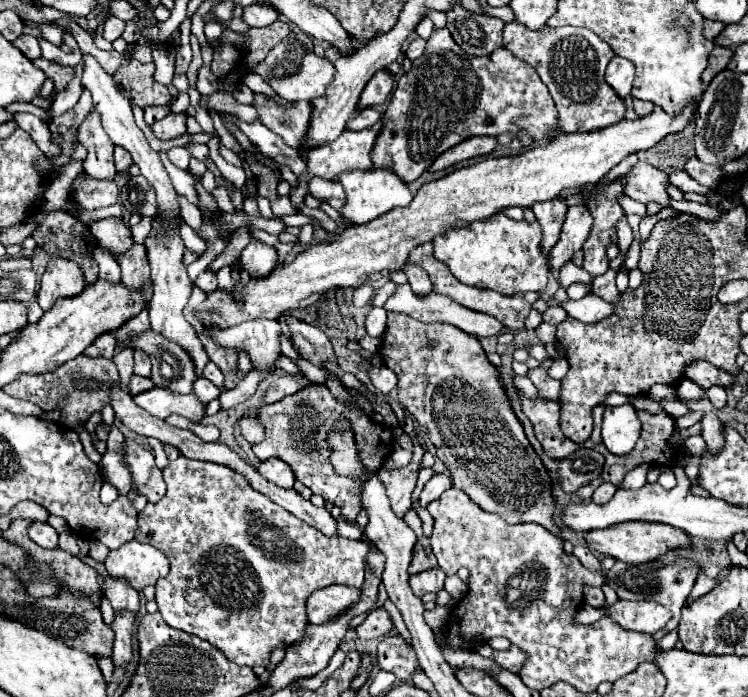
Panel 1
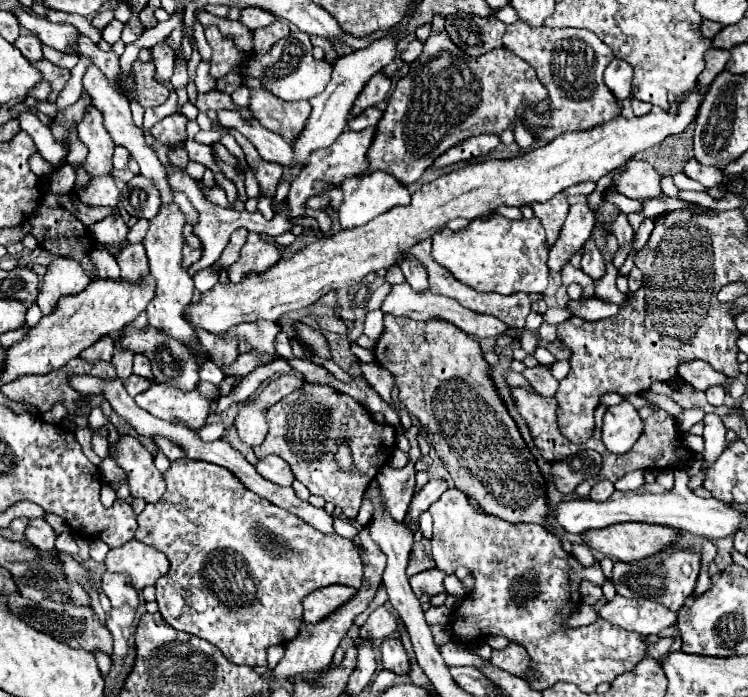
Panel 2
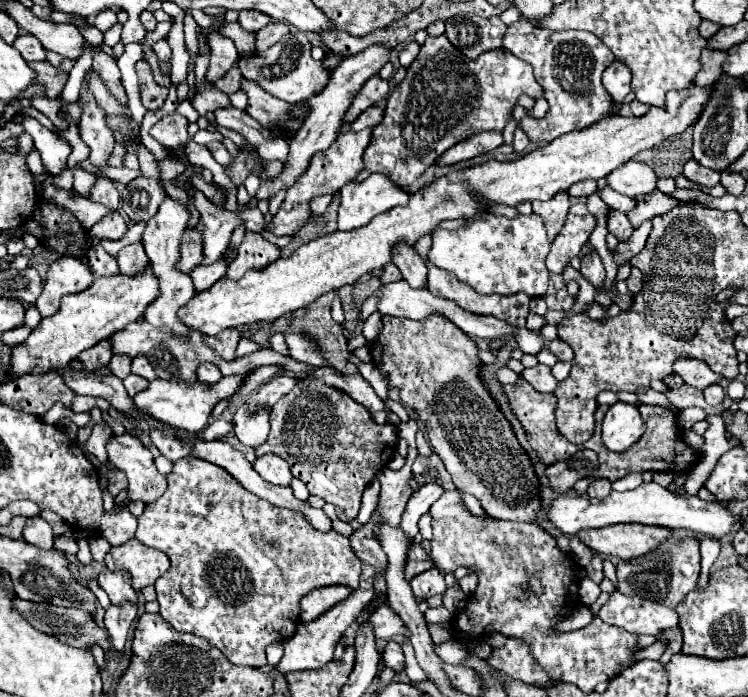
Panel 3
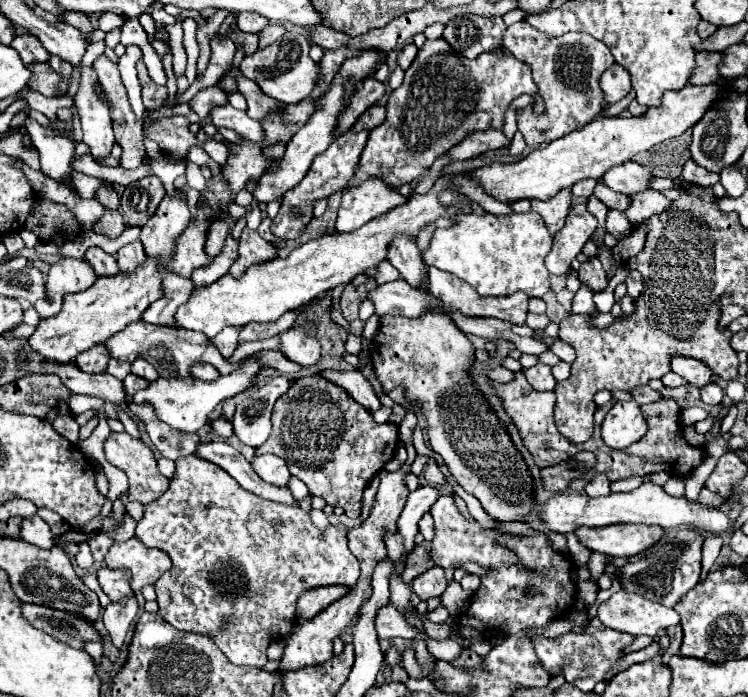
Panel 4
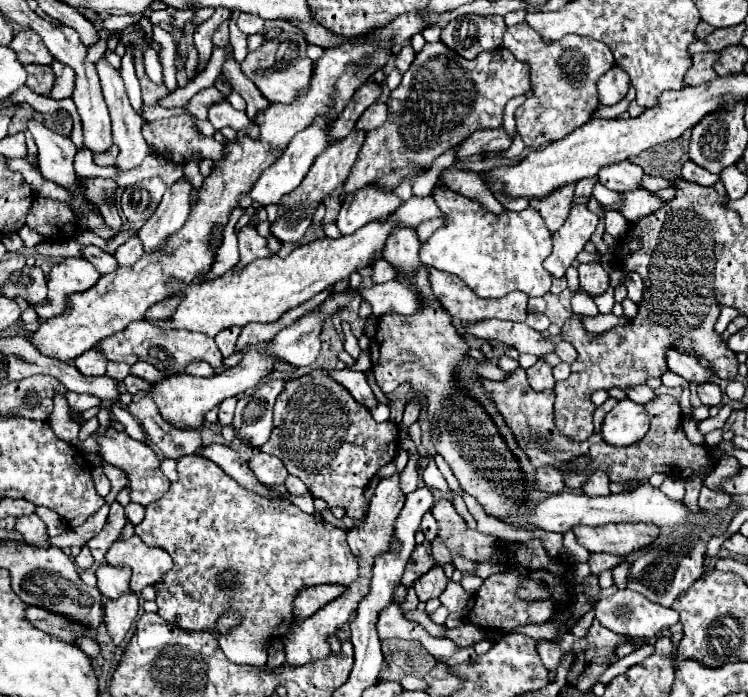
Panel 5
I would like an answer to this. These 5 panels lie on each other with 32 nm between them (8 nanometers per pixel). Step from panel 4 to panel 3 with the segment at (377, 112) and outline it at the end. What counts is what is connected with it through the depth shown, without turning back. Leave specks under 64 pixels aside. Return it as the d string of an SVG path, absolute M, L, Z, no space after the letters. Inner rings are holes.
M370 106L366 112L362 112L362 116L358 120L354 120L350 124L352 130L364 130L364 128L374 128L376 124L380 124L380 120L384 118L384 110L380 106Z

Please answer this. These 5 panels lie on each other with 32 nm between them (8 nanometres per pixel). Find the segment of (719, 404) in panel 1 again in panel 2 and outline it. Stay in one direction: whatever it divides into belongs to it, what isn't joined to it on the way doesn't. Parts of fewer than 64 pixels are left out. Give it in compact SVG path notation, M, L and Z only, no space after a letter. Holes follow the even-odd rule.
M712 386L712 388L706 390L706 400L712 406L722 406L724 404L724 398L726 398L726 392L724 392L722 386Z

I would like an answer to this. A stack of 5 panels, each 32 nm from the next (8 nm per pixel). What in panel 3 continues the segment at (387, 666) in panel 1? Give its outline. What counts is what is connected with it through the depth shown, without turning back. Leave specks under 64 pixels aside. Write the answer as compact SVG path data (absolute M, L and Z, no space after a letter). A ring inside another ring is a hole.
M388 642L388 646L386 646L384 652L382 652L382 662L384 662L384 666L388 666L388 668L402 670L402 666L404 666L404 654L402 654L400 644Z

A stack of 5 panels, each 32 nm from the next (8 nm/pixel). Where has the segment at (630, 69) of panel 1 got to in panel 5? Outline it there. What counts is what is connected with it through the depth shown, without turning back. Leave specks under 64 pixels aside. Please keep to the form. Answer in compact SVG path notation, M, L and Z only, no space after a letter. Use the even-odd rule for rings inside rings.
M614 66L610 68L604 76L600 76L598 80L598 92L600 92L600 104L604 106L614 106L618 104L626 92L628 92L628 74L620 68L620 66Z

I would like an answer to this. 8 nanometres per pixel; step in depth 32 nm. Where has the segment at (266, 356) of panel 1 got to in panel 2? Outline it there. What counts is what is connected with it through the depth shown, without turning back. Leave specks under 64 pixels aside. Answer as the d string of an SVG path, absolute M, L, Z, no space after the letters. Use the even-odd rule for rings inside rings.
M258 320L254 324L240 324L236 328L230 328L226 332L226 338L238 338L248 340L256 352L268 352L274 354L274 338L280 332L276 322L270 320Z

